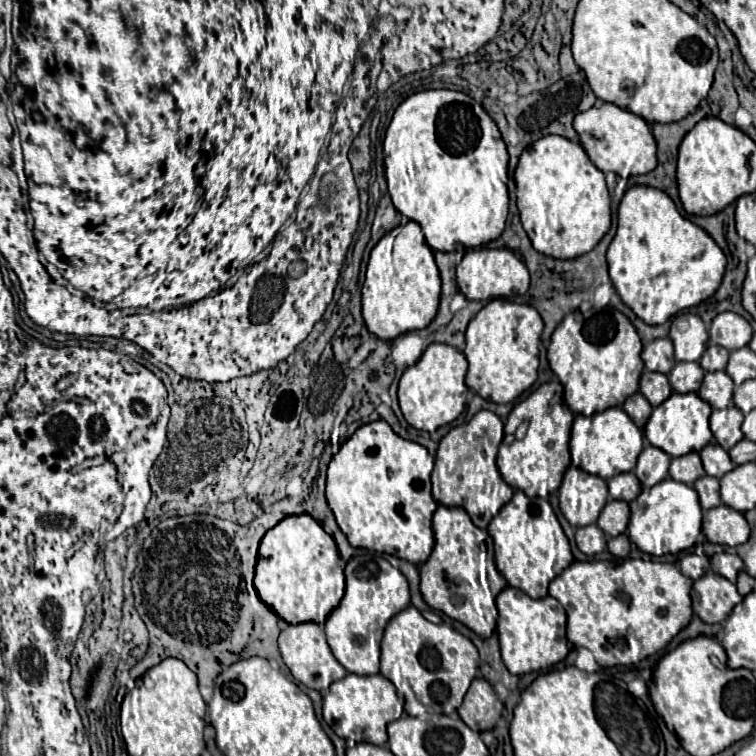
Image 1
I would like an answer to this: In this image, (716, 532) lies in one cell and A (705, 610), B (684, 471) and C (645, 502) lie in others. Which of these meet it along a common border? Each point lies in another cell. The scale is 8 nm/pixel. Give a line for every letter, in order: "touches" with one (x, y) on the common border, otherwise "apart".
A: apart
B: apart
C: touches (701, 524)

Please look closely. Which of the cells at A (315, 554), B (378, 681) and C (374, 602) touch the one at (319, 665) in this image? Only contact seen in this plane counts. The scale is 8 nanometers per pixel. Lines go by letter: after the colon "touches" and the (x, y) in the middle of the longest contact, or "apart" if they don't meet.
A: touches (305, 622)
B: touches (335, 681)
C: touches (332, 651)

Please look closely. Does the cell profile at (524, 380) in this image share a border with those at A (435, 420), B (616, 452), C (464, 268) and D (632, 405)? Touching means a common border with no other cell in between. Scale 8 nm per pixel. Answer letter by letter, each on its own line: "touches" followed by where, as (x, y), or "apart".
A: touches (466, 371)
B: apart
C: touches (498, 298)
D: apart

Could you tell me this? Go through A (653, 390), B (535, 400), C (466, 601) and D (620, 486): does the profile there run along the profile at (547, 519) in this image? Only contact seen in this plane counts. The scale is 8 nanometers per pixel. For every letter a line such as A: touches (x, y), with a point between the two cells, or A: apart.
A: apart
B: touches (529, 496)
C: touches (494, 557)
D: apart

